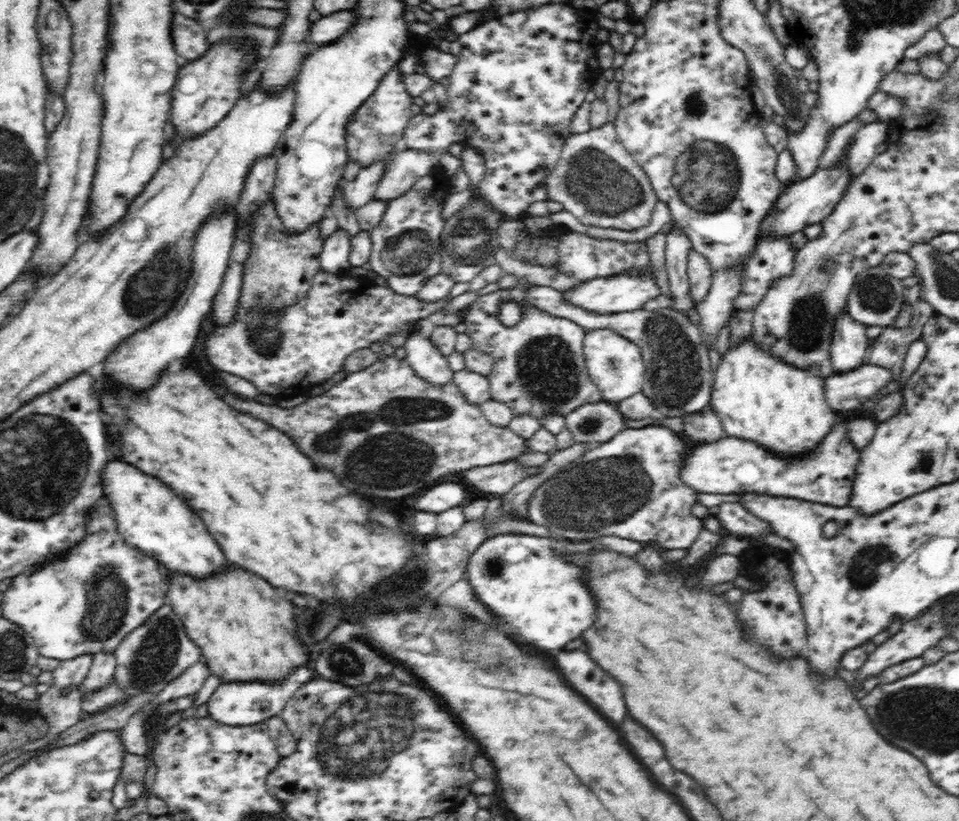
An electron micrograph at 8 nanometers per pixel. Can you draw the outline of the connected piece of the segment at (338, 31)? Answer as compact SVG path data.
M342 10L320 18L309 28L313 46L338 42L338 38L342 38L348 30L351 30L354 22L356 22L354 10Z

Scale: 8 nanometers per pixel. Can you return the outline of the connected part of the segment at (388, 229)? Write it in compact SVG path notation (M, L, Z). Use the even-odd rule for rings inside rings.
M438 168L418 179L406 194L387 201L383 219L370 232L372 248L369 262L371 270L386 279L388 287L396 294L414 297L426 281L441 272L442 259L439 256L439 250L442 248L442 230L446 224L446 219L442 217L442 207L447 196L451 194L450 177L448 174L442 174Z

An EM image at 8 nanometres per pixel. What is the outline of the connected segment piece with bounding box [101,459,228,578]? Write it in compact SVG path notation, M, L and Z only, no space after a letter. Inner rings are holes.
M120 459L108 460L102 468L103 492L115 513L118 532L129 546L153 557L169 572L208 578L224 570L225 552L208 532L204 522L160 480L138 472Z

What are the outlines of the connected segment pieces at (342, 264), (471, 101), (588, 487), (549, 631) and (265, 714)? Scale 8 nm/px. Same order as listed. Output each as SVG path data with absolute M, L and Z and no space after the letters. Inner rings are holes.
M341 228L324 239L322 252L319 254L319 268L330 275L346 272L352 268L349 263L351 236Z
M546 4L546 6L523 9L506 14L506 16L500 16L497 19L486 20L485 23L478 25L474 30L470 30L470 32L466 32L466 34L458 38L462 50L459 55L460 60L454 66L454 70L449 78L450 83L446 86L448 103L429 118L423 115L415 115L410 119L405 128L401 146L405 149L419 149L424 152L431 152L432 154L438 154L438 156L446 153L448 146L454 143L460 144L463 148L477 150L484 157L487 171L484 173L484 179L473 186L475 194L479 198L484 198L491 208L503 214L507 220L521 220L528 214L527 210L530 204L542 202L542 200L546 202L550 200L545 186L546 178L552 172L552 168L556 166L556 162L560 158L560 152L562 152L562 146L564 146L566 140L570 139L570 136L573 136L570 124L572 124L574 114L576 114L582 102L586 100L586 94L588 94L588 90L590 90L597 78L603 76L602 71L597 67L597 51L603 44L603 42L598 40L597 34L599 29L599 25L592 13L579 9L576 10L574 7L564 6L564 4Z
M626 427L608 442L586 451L578 460L566 464L555 476L544 481L528 502L526 518L538 526L546 526L554 536L562 536L568 540L618 536L642 544L651 543L666 551L688 549L704 530L704 520L695 518L691 512L694 504L697 504L698 493L682 481L684 458L692 448L680 432L667 427ZM546 504L552 504L552 510L556 510L556 518L546 518Z
M528 534L492 536L470 556L465 576L480 602L504 616L526 642L542 650L562 650L594 624L596 602L584 580L584 570L566 562L564 554L598 550L592 542L568 542Z
M298 666L292 670L292 674L288 674L280 682L272 682L272 684L261 682L261 680L221 683L207 700L208 715L216 722L228 726L248 726L264 722L264 720L280 714L292 694L306 682L314 680L314 676L316 676L314 670Z

